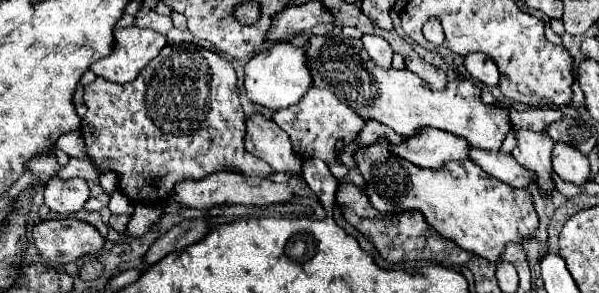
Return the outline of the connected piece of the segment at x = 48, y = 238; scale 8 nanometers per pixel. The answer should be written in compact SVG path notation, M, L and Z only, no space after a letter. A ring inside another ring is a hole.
M50 219L32 227L32 239L42 255L52 265L66 265L104 245L104 237L96 227L78 219Z

